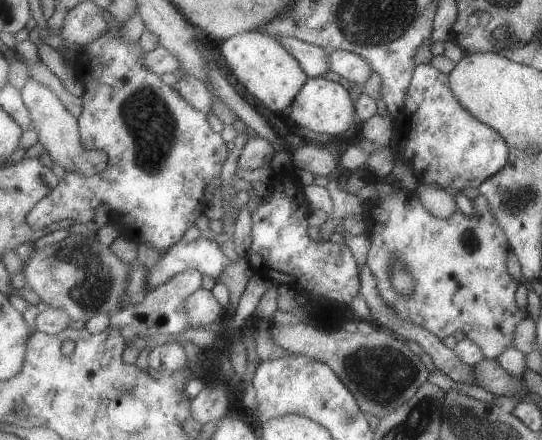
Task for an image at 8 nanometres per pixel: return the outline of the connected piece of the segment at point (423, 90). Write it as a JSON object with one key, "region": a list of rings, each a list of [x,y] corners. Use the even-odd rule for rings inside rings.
{"region":[[[431,63],[418,67],[405,107],[407,129],[403,135],[403,153],[413,165],[420,184],[451,187],[459,192],[469,187],[480,189],[507,167],[511,148],[498,132],[463,107],[450,82],[450,75],[441,73]]]}

